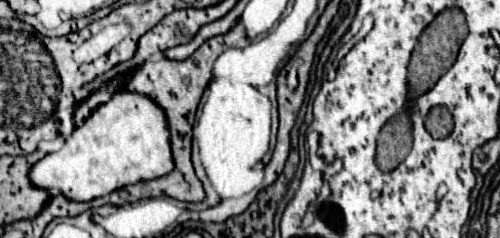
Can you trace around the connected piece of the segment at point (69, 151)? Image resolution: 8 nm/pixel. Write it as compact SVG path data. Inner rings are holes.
M125 89L113 93L107 103L99 105L91 113L91 117L87 117L85 123L71 133L71 139L65 141L61 151L45 155L41 161L37 161L29 173L29 179L35 187L55 187L73 201L91 201L95 197L109 195L121 187L169 175L169 171L173 171L173 153L169 151L169 123L165 119L165 109L157 101L149 99L149 95Z

